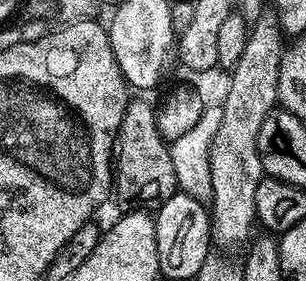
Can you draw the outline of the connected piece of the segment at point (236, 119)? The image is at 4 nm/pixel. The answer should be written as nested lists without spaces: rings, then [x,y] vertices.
[[[263,16],[250,26],[246,52],[242,52],[238,64],[230,72],[230,92],[222,105],[222,120],[218,124],[218,132],[214,132],[210,148],[211,241],[215,245],[217,242],[224,250],[236,250],[240,245],[243,247],[253,237],[252,226],[257,225],[258,184],[266,177],[258,156],[258,132],[262,132],[262,120],[266,120],[278,102],[278,76],[286,49],[283,40],[280,24],[275,17]]]

